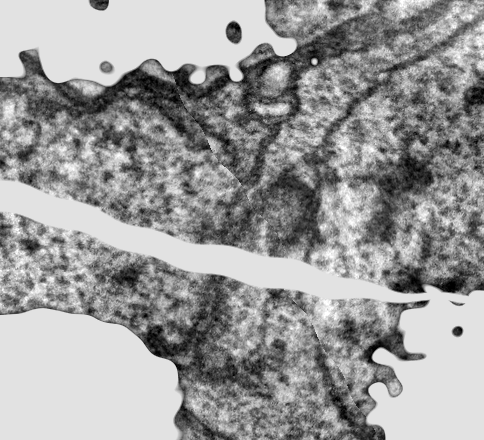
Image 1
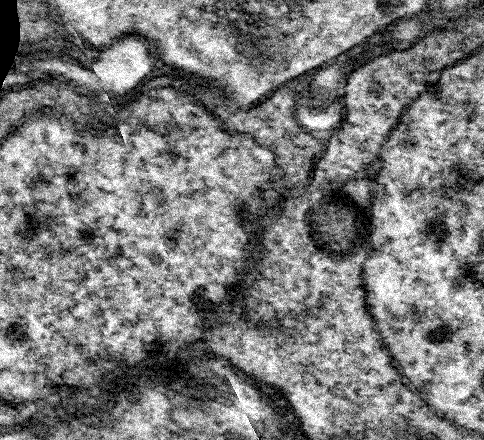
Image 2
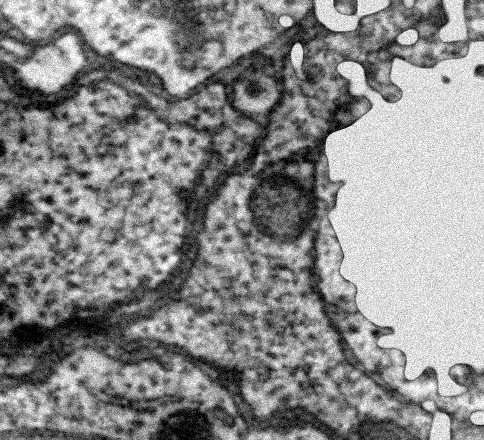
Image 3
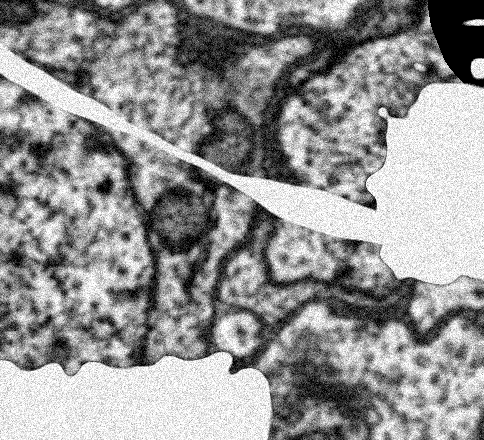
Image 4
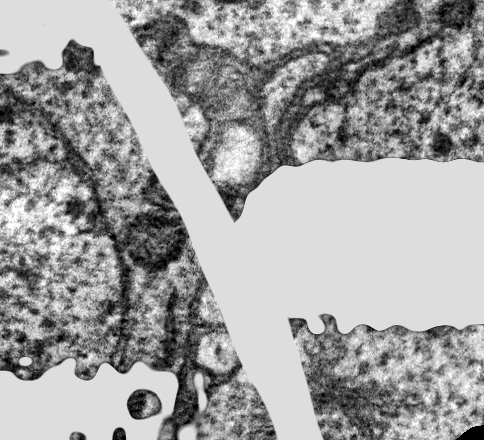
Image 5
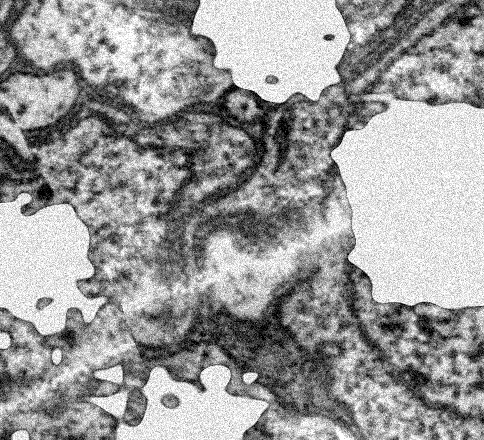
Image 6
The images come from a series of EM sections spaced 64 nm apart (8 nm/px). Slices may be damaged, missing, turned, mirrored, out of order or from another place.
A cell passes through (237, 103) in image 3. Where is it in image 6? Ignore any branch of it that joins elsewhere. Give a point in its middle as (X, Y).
(242, 102)

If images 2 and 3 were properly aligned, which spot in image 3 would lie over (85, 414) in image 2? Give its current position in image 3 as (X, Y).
(21, 382)

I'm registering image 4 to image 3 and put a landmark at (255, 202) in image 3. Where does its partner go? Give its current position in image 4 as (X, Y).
(207, 217)

